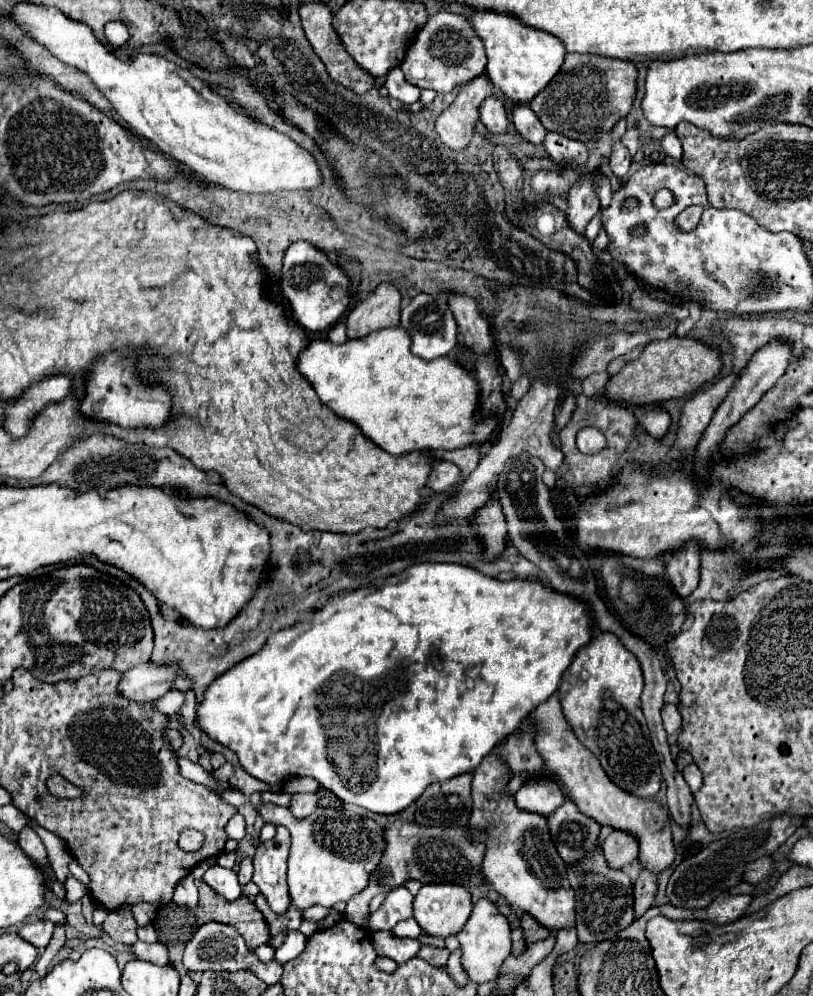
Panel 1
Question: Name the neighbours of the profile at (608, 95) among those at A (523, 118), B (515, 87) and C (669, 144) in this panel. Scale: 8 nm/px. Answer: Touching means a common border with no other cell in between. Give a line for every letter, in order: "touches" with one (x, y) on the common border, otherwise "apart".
A: touches (537, 117)
B: touches (550, 80)
C: apart

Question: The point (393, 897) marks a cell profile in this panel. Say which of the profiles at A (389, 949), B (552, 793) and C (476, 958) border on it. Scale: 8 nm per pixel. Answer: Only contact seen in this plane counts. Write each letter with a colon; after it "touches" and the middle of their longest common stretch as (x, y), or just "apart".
A: touches (381, 930)
B: apart
C: apart

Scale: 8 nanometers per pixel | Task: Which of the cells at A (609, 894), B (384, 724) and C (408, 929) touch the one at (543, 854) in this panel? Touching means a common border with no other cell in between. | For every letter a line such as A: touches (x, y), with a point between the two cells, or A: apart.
A: touches (575, 916)
B: touches (482, 760)
C: apart

